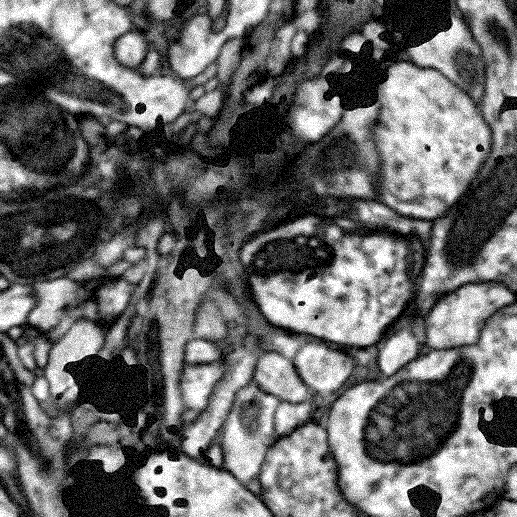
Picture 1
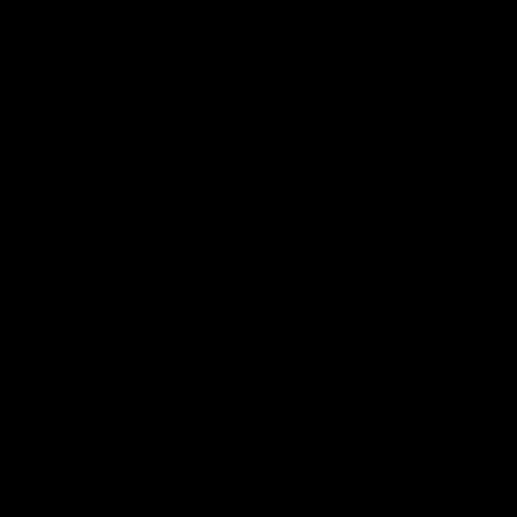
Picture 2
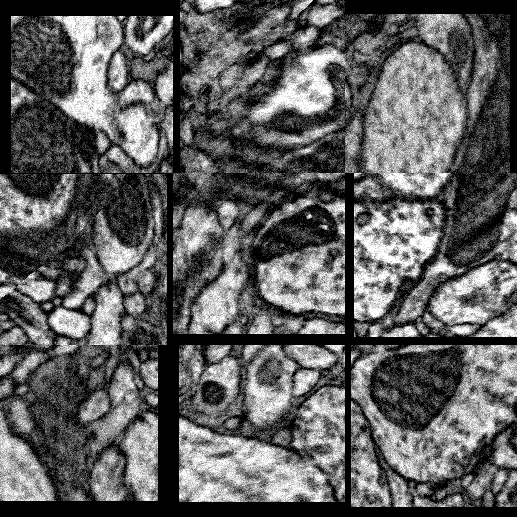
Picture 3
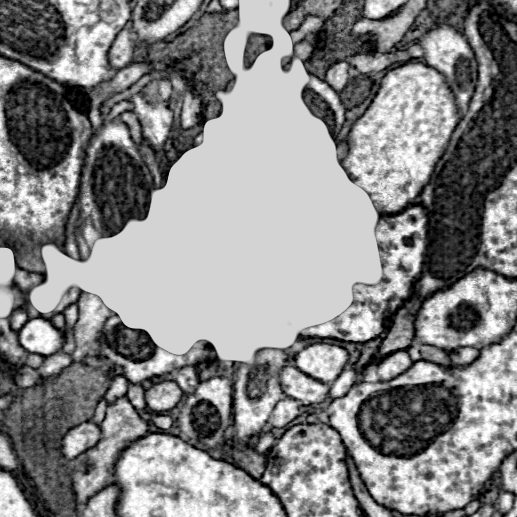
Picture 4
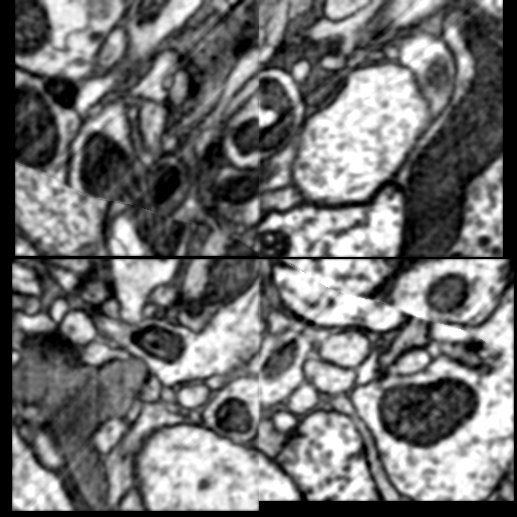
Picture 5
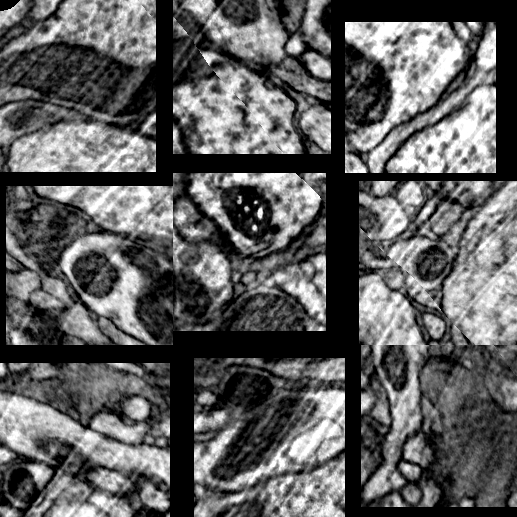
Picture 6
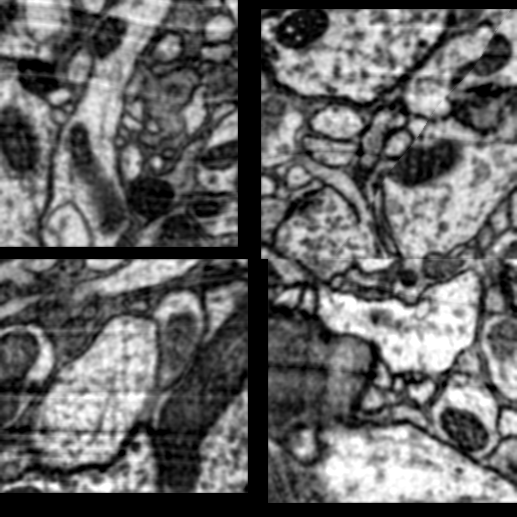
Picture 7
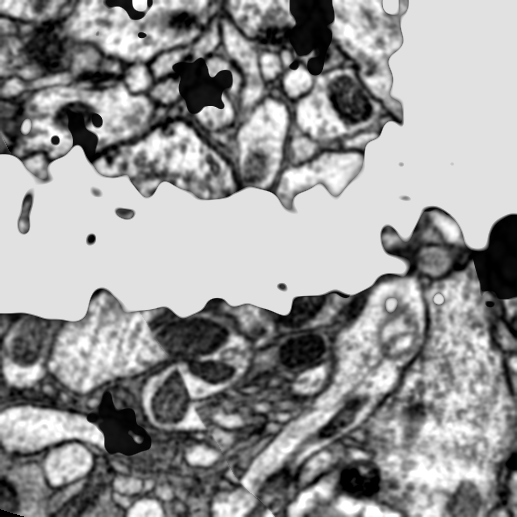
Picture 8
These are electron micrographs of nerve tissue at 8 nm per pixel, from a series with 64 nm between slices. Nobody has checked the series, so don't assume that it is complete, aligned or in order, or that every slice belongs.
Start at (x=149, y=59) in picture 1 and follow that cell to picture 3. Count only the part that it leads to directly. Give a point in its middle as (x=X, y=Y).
(x=138, y=90)

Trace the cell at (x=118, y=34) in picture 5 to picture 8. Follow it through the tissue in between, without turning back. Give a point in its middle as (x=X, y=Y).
(x=313, y=467)

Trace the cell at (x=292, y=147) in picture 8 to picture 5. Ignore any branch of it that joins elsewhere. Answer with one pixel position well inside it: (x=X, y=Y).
(x=258, y=365)

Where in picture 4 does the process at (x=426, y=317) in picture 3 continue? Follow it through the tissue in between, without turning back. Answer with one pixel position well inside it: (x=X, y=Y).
(x=429, y=354)

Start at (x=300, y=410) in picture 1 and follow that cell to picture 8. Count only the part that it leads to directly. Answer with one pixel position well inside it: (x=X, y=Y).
(x=270, y=64)

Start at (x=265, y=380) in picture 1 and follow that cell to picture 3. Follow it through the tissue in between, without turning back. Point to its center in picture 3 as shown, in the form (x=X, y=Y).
(x=311, y=357)

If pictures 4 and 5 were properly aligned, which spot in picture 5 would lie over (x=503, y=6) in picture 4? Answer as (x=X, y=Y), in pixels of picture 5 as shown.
(x=479, y=1)

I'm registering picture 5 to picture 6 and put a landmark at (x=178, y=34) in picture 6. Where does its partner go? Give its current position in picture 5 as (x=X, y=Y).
(x=463, y=225)

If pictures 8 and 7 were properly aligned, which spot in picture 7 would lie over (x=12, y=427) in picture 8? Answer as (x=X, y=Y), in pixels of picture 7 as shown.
(x=173, y=263)

